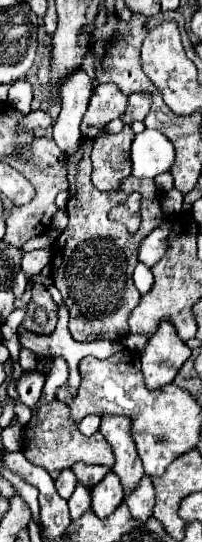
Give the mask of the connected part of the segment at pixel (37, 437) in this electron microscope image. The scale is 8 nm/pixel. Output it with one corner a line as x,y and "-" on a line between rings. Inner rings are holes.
56,400
52,404
46,404
38,410
34,420
30,420
30,428
24,432
24,446
22,446
24,456
36,464
48,470
48,474
56,480
58,472
62,468
70,468
74,462
84,462
84,464
104,464
104,466
114,466
114,452
106,438
96,432
92,436
82,436
70,420
70,408
62,404
62,400

